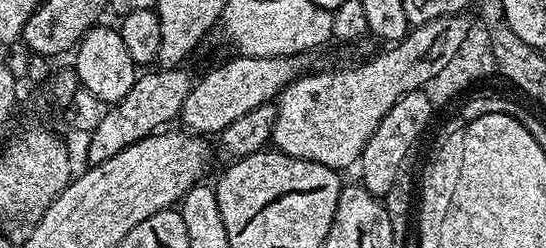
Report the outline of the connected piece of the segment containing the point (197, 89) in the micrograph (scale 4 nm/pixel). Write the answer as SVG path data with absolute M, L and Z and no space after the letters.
M232 55L232 60L227 60L224 64L219 64L216 68L211 68L203 77L196 79L191 85L189 98L185 98L185 106L181 113L182 127L196 134L218 134L222 132L229 122L237 122L249 114L249 110L257 110L257 106L272 103L282 93L284 88L304 75L304 57L298 56L240 56Z

